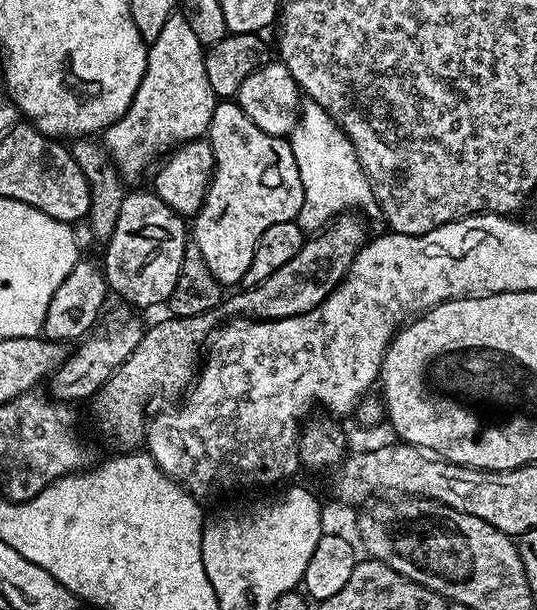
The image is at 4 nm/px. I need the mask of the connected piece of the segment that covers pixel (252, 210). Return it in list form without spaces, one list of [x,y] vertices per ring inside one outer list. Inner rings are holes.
[[[234,101],[217,102],[214,113],[210,117],[210,125],[206,132],[206,138],[213,147],[214,161],[216,162],[215,171],[211,175],[208,182],[208,191],[205,193],[204,204],[195,215],[194,222],[190,227],[191,238],[198,245],[198,249],[202,249],[202,261],[206,261],[206,265],[210,265],[210,273],[214,273],[214,277],[221,285],[229,285],[228,283],[243,284],[246,269],[250,269],[250,260],[254,257],[254,249],[258,245],[258,237],[262,233],[266,233],[266,229],[270,229],[270,225],[278,225],[279,223],[293,222],[299,216],[302,209],[302,177],[298,173],[298,165],[294,161],[294,153],[292,152],[291,142],[287,138],[271,135],[262,129],[258,129],[258,125],[254,125],[254,121],[250,121],[250,117],[246,117],[246,113]]]

